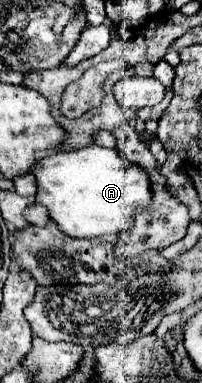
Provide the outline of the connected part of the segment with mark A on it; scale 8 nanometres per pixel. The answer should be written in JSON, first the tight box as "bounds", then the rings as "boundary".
{"bounds":[31,144,151,238],"boundary":[[[97,144],[85,146],[71,152],[55,152],[51,156],[41,158],[31,174],[37,182],[35,202],[47,208],[49,218],[57,224],[57,228],[71,238],[101,238],[101,236],[115,236],[117,232],[131,226],[131,216],[137,210],[145,210],[151,200],[151,182],[145,170],[135,164],[125,164],[117,150],[101,148]]]}

